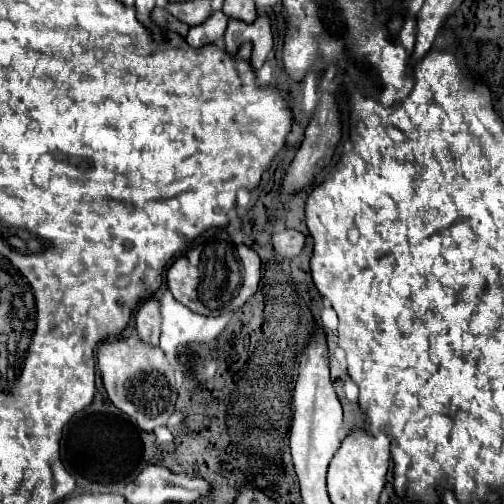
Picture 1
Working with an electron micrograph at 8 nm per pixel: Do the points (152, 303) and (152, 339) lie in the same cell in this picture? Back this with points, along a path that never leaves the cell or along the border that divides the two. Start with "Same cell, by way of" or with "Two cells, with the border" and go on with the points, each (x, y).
Same cell, by way of (154, 337)

